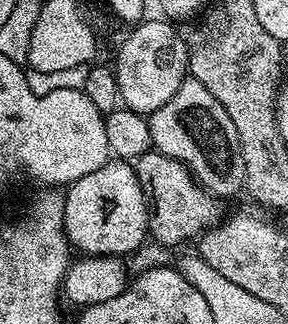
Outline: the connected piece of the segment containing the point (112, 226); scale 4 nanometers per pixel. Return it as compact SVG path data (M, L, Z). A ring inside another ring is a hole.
M112 158L101 169L93 169L93 173L85 173L85 177L70 184L63 201L63 221L76 252L81 251L84 256L129 257L149 239L147 198L134 166Z

